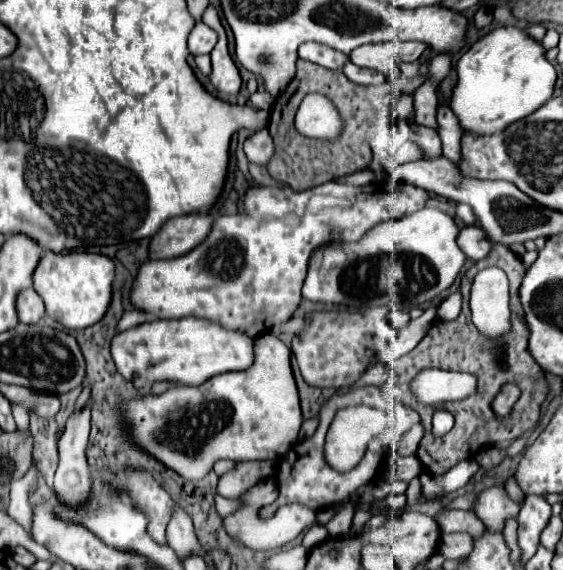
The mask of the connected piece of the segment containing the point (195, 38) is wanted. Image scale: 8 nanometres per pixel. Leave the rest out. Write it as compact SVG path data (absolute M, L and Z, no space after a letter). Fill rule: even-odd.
M195 23L193 31L189 33L189 51L193 55L201 55L201 53L211 53L211 49L217 43L217 33L213 29L209 29L209 25Z

